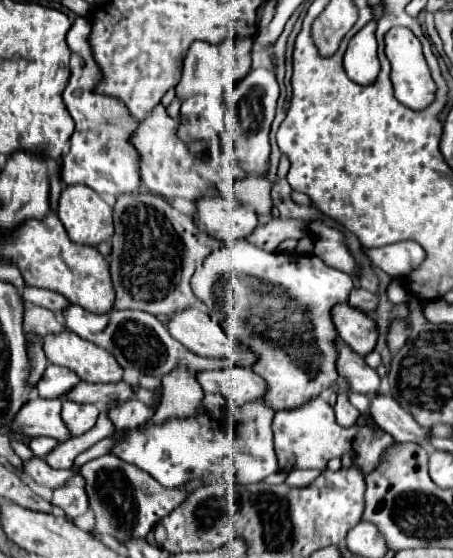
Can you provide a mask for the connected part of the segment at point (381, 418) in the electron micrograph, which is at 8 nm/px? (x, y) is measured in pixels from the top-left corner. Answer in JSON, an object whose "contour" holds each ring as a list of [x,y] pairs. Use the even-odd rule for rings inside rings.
{"contour":[[[374,395],[370,405],[370,415],[374,423],[386,433],[390,433],[398,443],[412,441],[418,445],[426,445],[430,439],[430,431],[420,427],[416,419],[404,407],[400,407],[392,397]]]}

